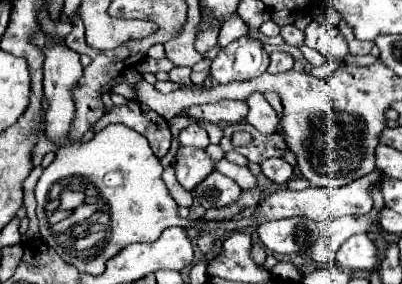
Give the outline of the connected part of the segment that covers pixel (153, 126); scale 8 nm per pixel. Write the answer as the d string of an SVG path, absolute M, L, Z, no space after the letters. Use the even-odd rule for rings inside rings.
M132 101L128 105L120 105L120 107L114 105L112 111L104 113L104 117L100 117L100 121L94 125L94 131L102 131L110 123L122 123L122 125L142 133L148 139L156 157L164 157L170 149L172 133L168 129L166 119L136 101Z

